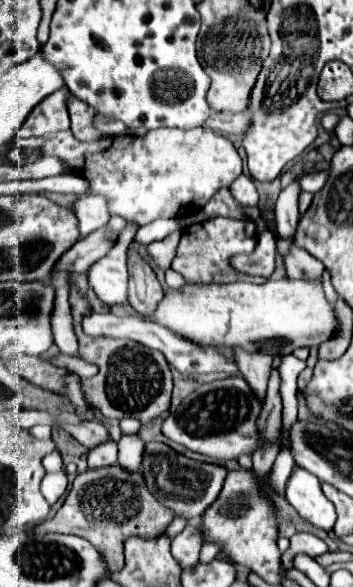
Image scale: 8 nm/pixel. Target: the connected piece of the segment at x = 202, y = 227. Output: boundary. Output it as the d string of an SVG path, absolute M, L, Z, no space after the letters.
M215 217L203 223L195 223L183 231L171 269L181 273L187 283L195 283L195 285L211 285L211 283L221 285L221 283L235 283L235 281L263 283L265 279L249 277L247 273L241 273L231 265L233 255L251 253L255 245L257 245L257 229L251 219Z

